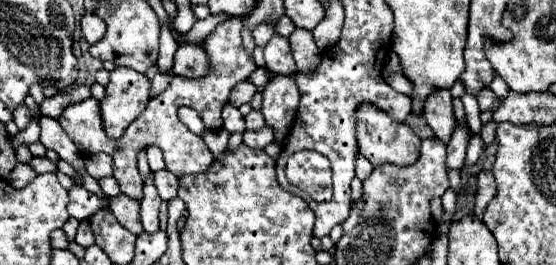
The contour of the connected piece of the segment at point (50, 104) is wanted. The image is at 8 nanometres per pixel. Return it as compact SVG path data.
M79 86L79 88L73 88L73 90L61 90L53 98L45 98L39 108L41 108L41 114L51 116L51 118L59 118L69 104L81 102L87 96L91 96L89 86Z

